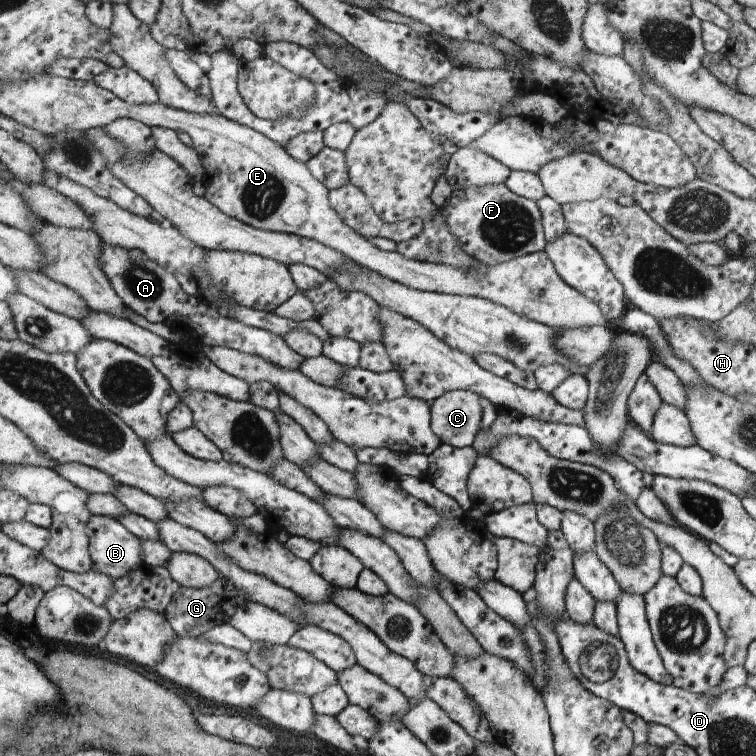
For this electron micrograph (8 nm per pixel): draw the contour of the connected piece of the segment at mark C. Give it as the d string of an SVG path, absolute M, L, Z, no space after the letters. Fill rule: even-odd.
M459 389L448 392L432 404L432 427L443 443L468 447L479 436L484 419L481 395Z

